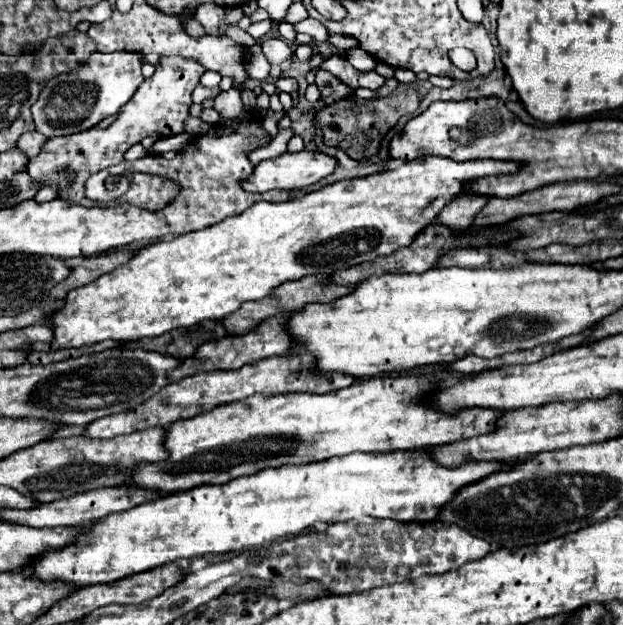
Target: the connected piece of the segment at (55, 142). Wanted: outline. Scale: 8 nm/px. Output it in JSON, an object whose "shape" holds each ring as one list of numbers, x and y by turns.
{"shape":[[162,57,162,61,156,65,156,73,138,87,138,91,132,95,132,99,126,105,122,105,118,115,108,117,86,131,66,135,66,137,48,139,46,147,34,159,28,161,28,165,26,165,28,175,32,177,34,183,40,183,42,187,56,185,58,197,64,201,84,205,84,207,96,205,90,199,86,199,86,195,84,195,86,179,92,173,98,173,100,169,122,163,124,153,134,143,140,143,144,137,162,139,162,137,184,133,186,131,184,123,190,117,188,109,192,105,190,93,198,85,204,71,206,69,192,59]]}

